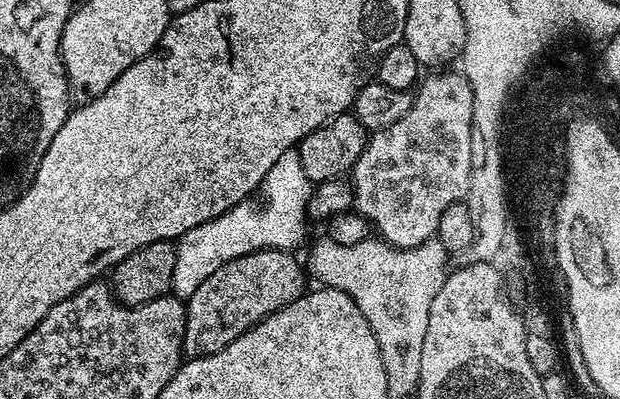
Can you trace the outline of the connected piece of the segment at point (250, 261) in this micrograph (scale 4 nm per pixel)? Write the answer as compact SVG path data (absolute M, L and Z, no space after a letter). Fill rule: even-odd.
M262 248L220 266L216 274L204 278L196 294L185 301L186 329L182 343L185 355L193 358L216 354L228 342L236 342L253 324L300 298L308 288L307 273L304 268L302 273L294 255L293 251L281 248Z

